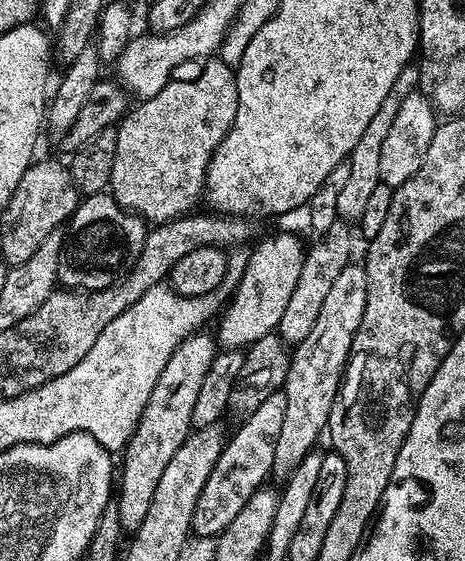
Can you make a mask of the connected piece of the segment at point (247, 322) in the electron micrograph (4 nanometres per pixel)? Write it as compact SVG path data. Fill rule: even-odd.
M284 232L281 236L262 241L249 254L244 274L242 272L238 278L236 298L220 324L218 340L225 349L238 350L250 346L258 338L279 329L290 294L294 294L294 286L298 286L305 251L305 245L300 245L290 233Z

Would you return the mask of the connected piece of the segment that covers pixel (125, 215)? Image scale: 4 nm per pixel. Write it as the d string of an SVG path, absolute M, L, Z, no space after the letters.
M107 191L99 192L98 194L94 194L93 196L83 197L77 203L75 210L72 211L72 219L67 221L66 229L68 228L68 236L63 237L62 240L62 251L60 254L60 269L58 270L58 274L56 275L57 281L64 282L64 279L68 279L73 289L79 290L81 293L87 294L90 292L102 292L105 291L117 284L120 283L121 280L124 279L125 276L131 272L132 268L138 262L138 258L142 254L142 246L144 245L146 239L146 224L141 217L131 213L126 208L120 207L120 203L116 199L114 199L111 194Z

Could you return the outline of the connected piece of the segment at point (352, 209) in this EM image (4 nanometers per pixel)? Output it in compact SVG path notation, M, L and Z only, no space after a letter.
M412 62L402 69L398 78L394 78L394 86L390 86L390 94L386 94L386 98L382 98L382 106L378 106L374 118L370 118L370 122L366 126L366 134L362 134L362 138L358 138L358 146L354 146L354 150L347 158L346 163L350 166L350 178L343 188L342 194L338 194L338 217L354 222L359 219L362 210L366 210L366 202L370 199L370 193L373 192L374 186L381 183L378 165L382 158L382 142L386 138L386 134L390 134L390 128L394 126L398 108L402 106L402 102L411 92L417 91L419 83L420 68Z

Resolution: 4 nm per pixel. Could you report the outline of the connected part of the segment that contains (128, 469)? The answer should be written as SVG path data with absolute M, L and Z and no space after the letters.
M197 330L179 344L162 374L158 374L158 382L126 443L124 470L118 474L120 520L125 529L134 530L142 518L146 518L146 510L150 510L154 490L166 471L166 465L170 458L174 458L178 446L186 442L189 432L193 431L194 402L198 399L198 390L202 390L202 378L206 378L218 354L217 341L213 337L212 340L204 330Z

